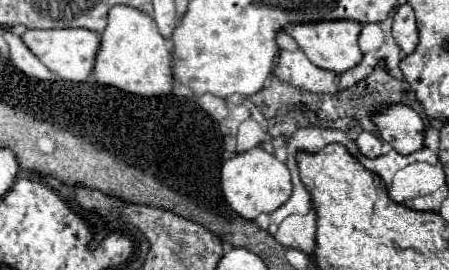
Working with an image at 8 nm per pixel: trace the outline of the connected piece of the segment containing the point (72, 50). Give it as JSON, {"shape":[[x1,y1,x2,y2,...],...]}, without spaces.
{"shape":[[27,29,21,39,29,51,53,73,65,81,85,81,91,75,93,61,99,49,97,33,89,29]]}

